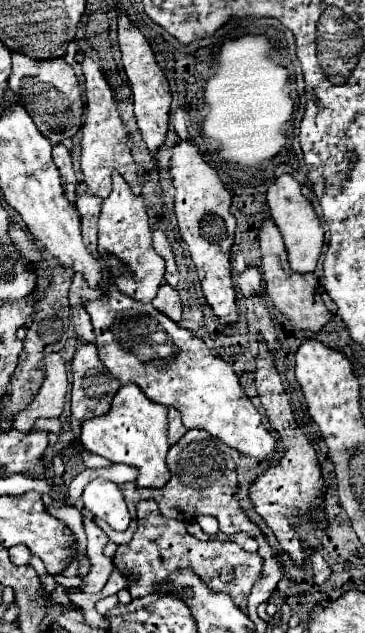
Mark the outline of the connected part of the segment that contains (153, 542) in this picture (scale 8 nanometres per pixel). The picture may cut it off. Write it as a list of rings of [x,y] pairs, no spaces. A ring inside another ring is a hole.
[[[152,510],[144,512],[142,516],[138,514],[138,518],[140,518],[140,526],[142,528],[134,532],[132,540],[126,546],[118,546],[116,556],[114,556],[114,566],[120,572],[130,568],[132,576],[138,578],[138,582],[132,582],[130,588],[128,588],[132,598],[140,598],[155,592],[158,589],[159,582],[164,582],[164,578],[170,572],[174,572],[174,570],[184,566],[184,568],[192,568],[212,590],[228,592],[234,598],[236,606],[242,612],[246,612],[248,594],[250,594],[252,586],[256,584],[256,580],[260,578],[260,570],[262,570],[262,558],[258,554],[250,554],[250,552],[242,550],[234,542],[202,542],[202,540],[196,540],[194,536],[190,536],[186,532],[184,522],[180,522],[180,520],[164,520],[162,522],[162,518],[156,512],[152,512]],[[142,520],[146,520],[146,522],[142,522]],[[226,564],[234,566],[234,570],[236,570],[234,580],[228,582],[228,584],[224,584],[218,578],[220,568],[226,566]]]

